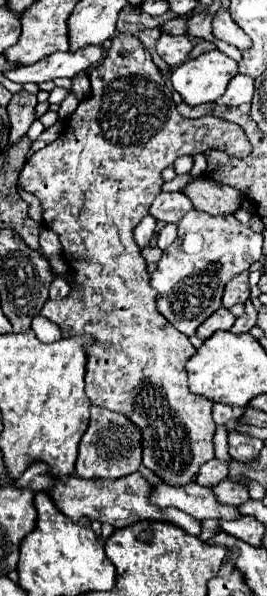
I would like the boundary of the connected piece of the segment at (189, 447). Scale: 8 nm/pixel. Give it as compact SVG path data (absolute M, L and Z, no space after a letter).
M117 34L107 50L101 66L89 74L91 96L79 102L69 118L69 126L57 140L37 150L25 164L17 186L39 198L43 208L43 224L59 234L65 260L73 270L73 294L65 302L47 300L41 314L59 324L63 338L73 334L93 334L97 344L89 348L89 366L85 376L85 392L91 404L125 414L143 432L143 466L155 472L165 484L177 486L193 482L199 466L213 460L215 422L211 416L213 402L195 396L187 386L187 360L195 354L195 346L157 310L157 290L149 284L145 258L133 240L133 228L161 192L161 172L179 156L195 156L207 150L223 150L235 158L247 158L251 144L245 130L233 122L203 116L197 120L183 118L171 96L165 96L165 80L133 34Z

